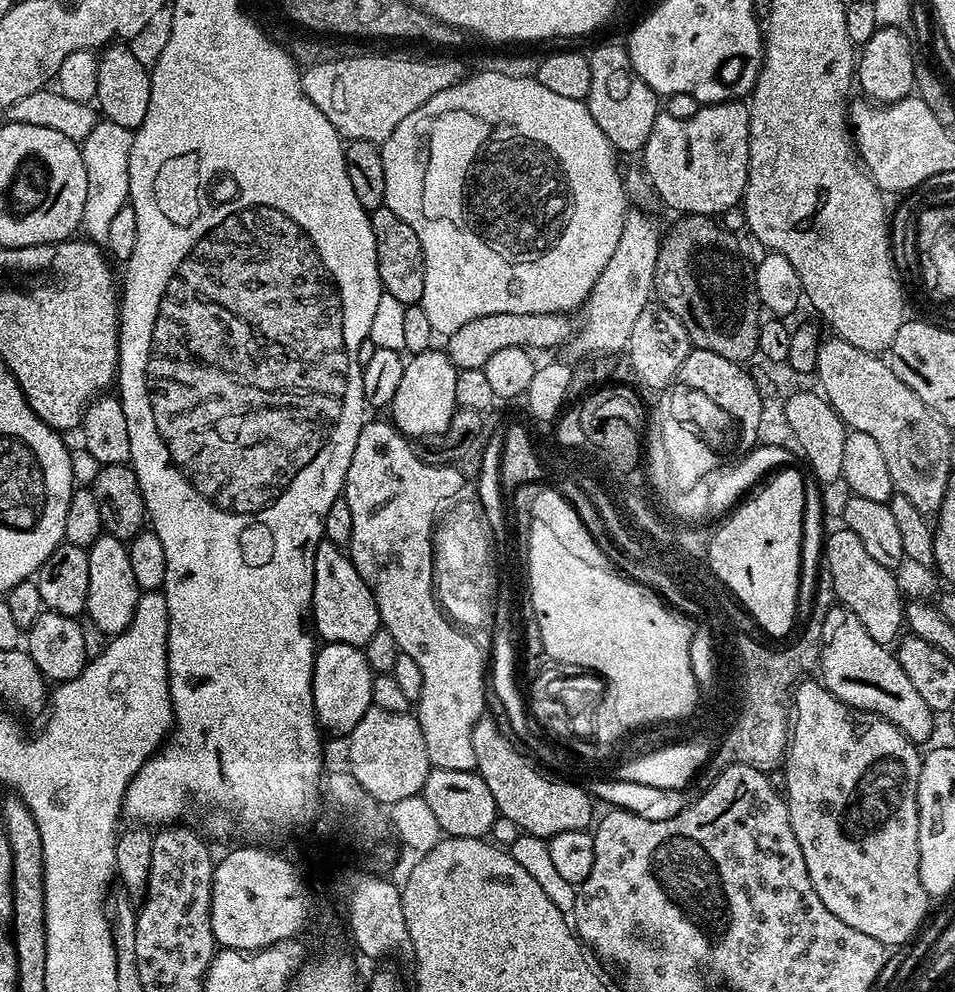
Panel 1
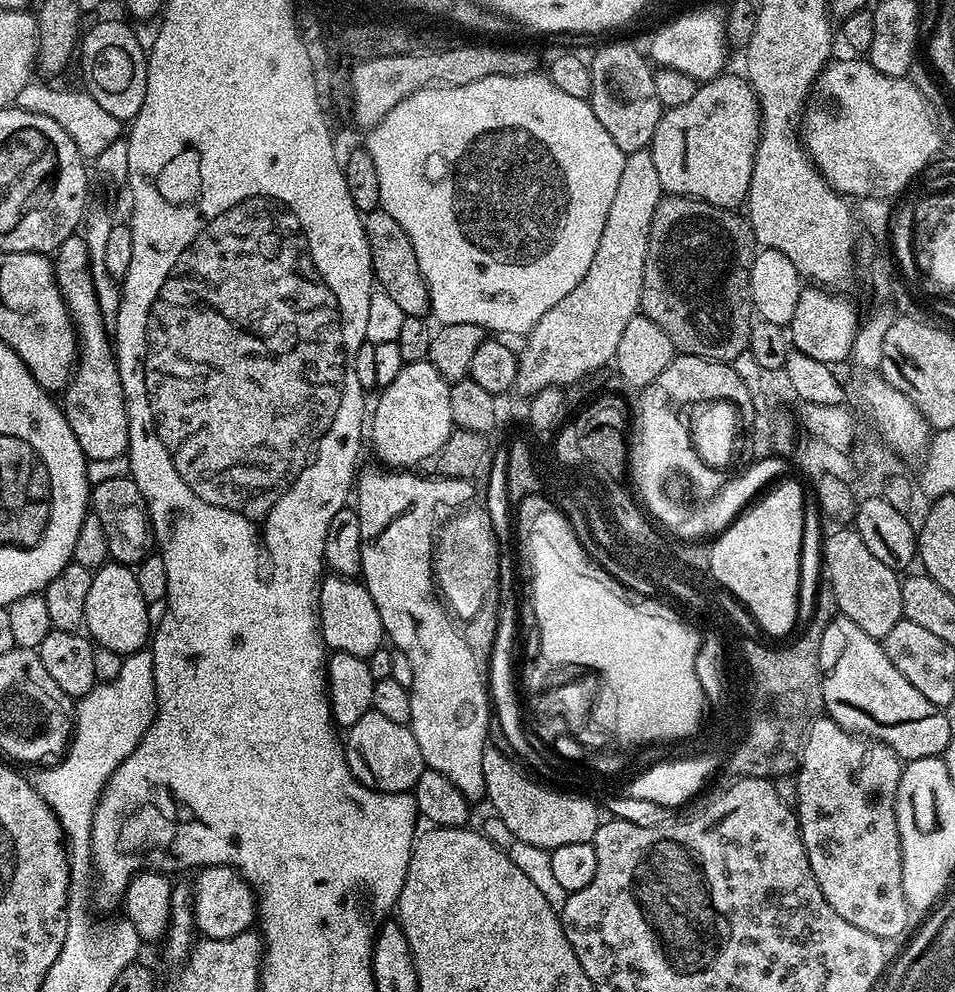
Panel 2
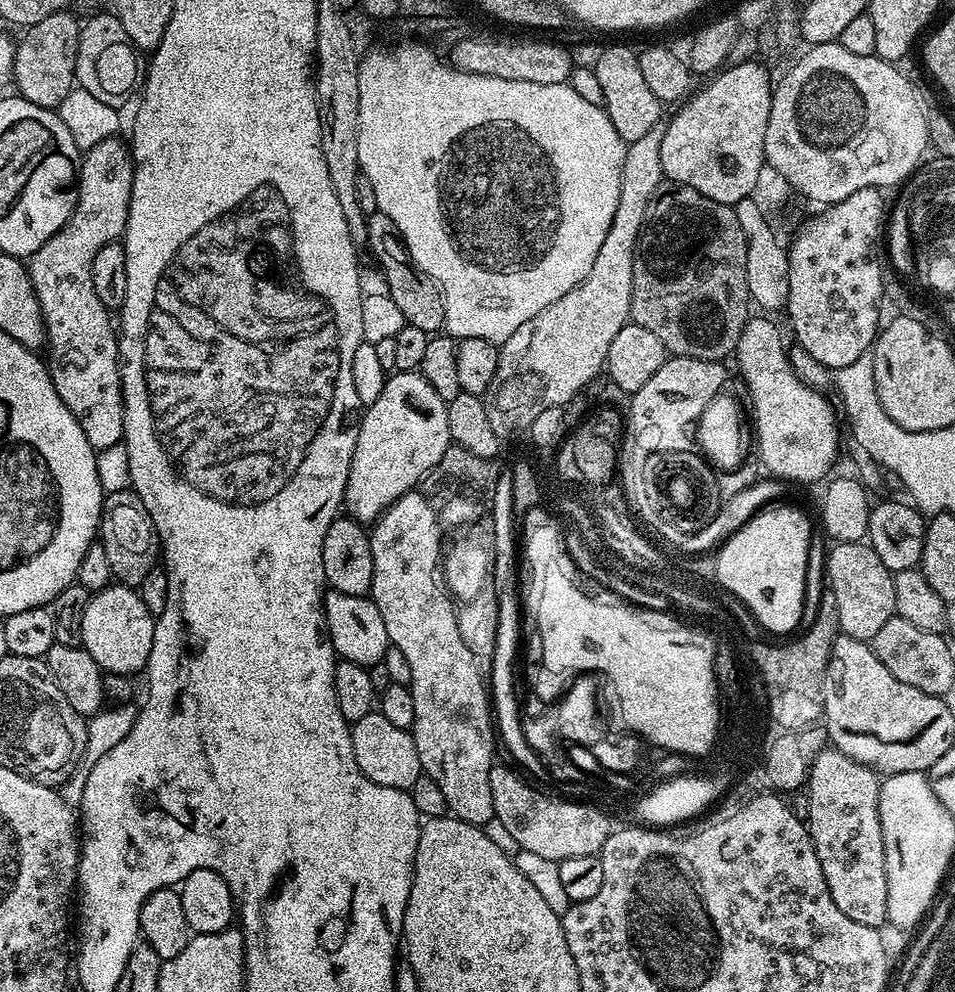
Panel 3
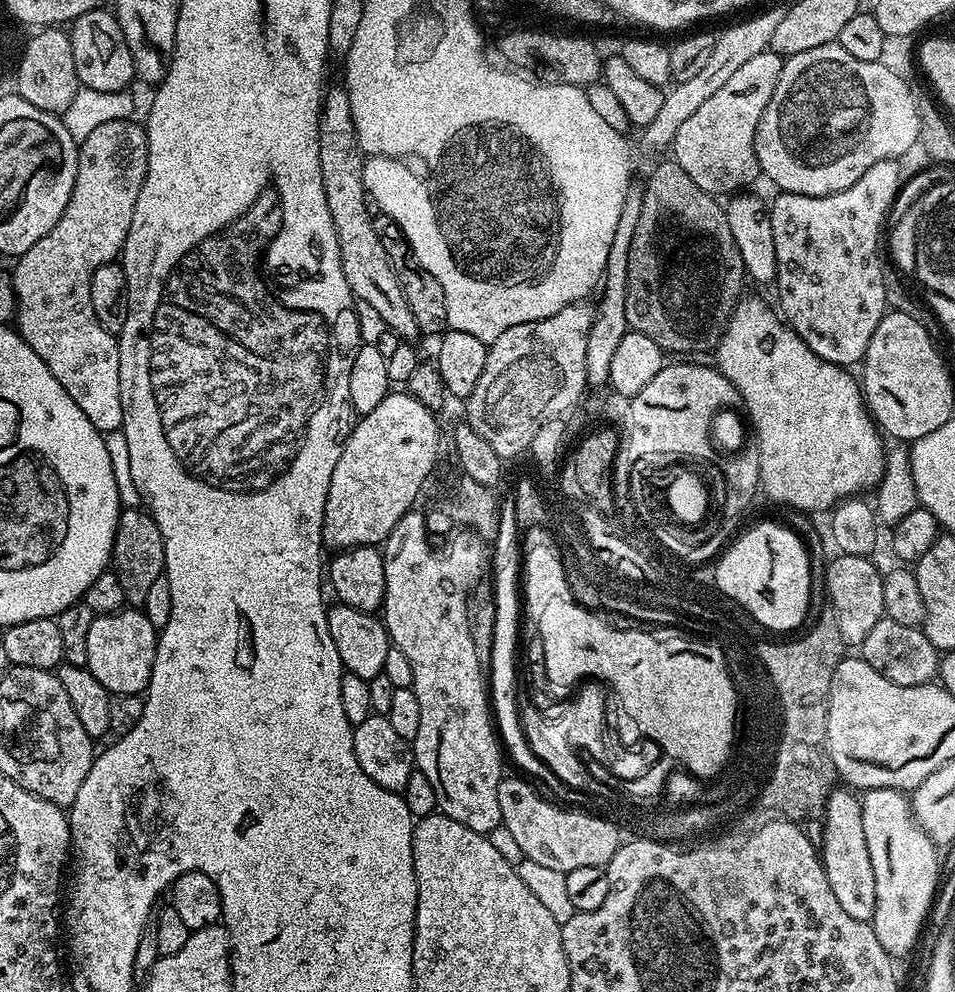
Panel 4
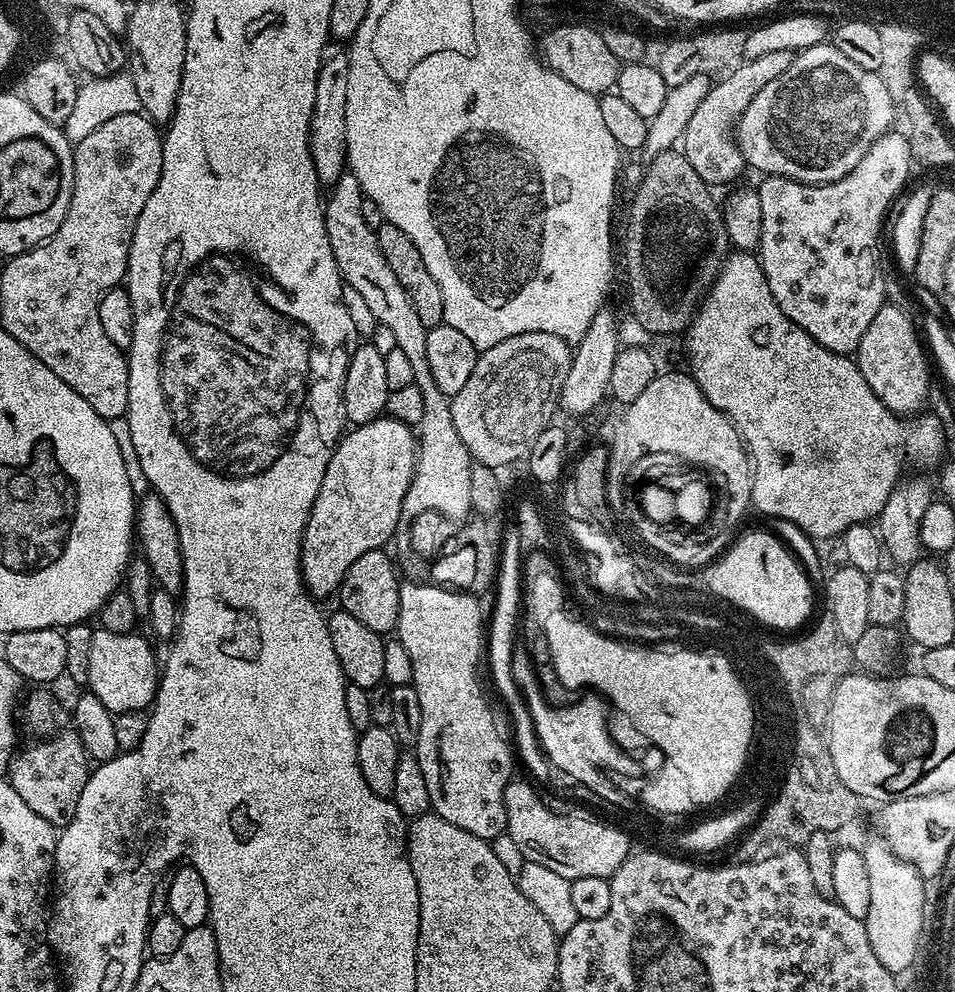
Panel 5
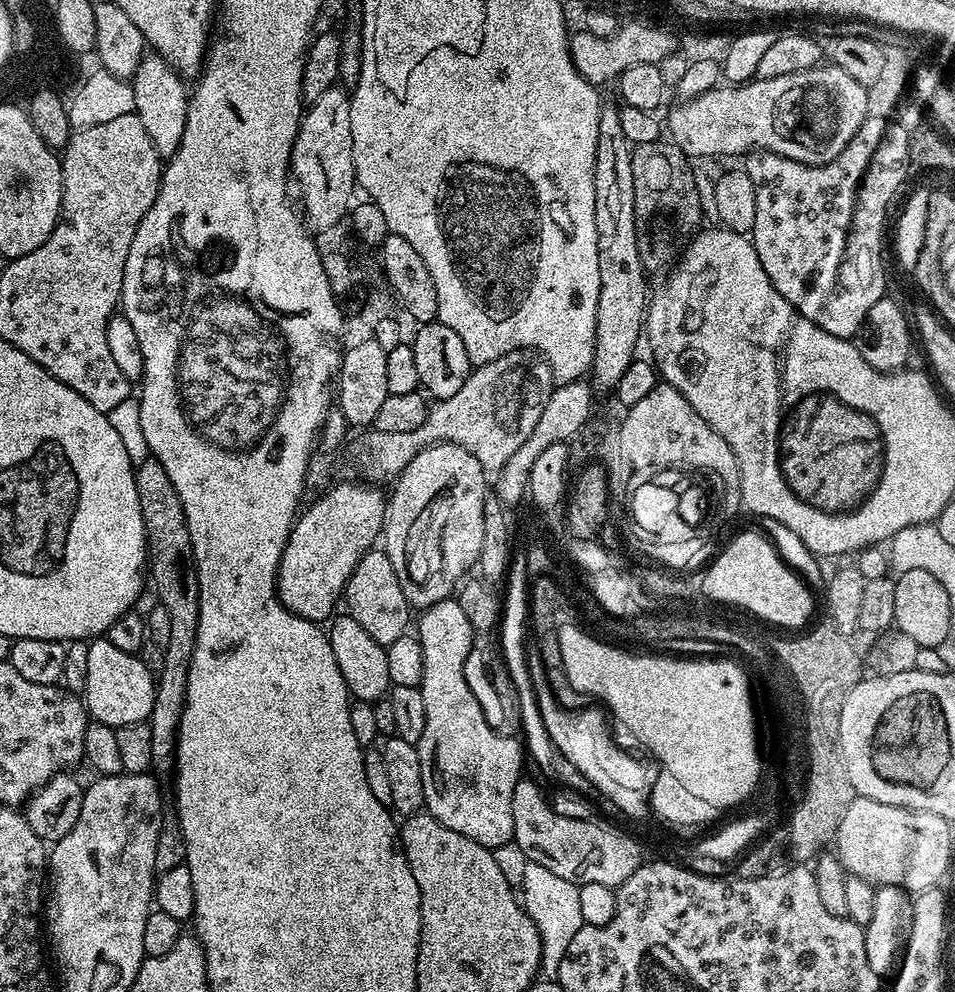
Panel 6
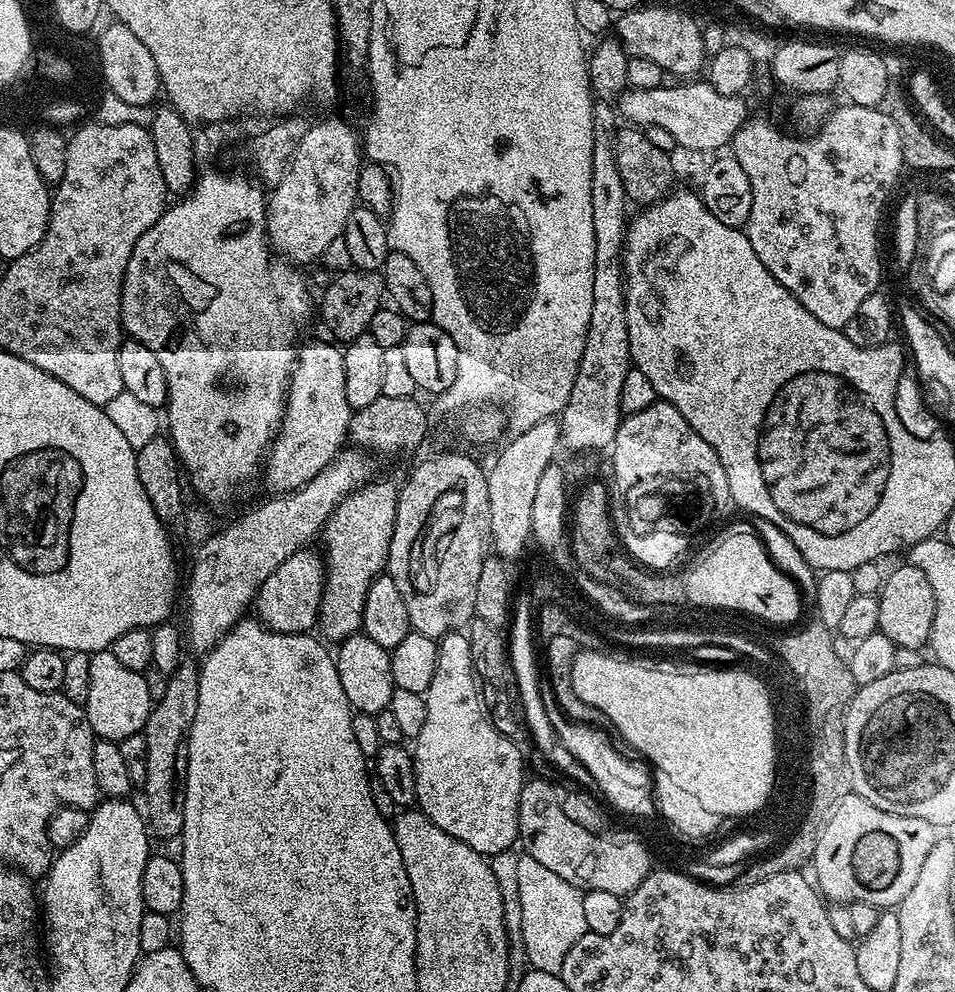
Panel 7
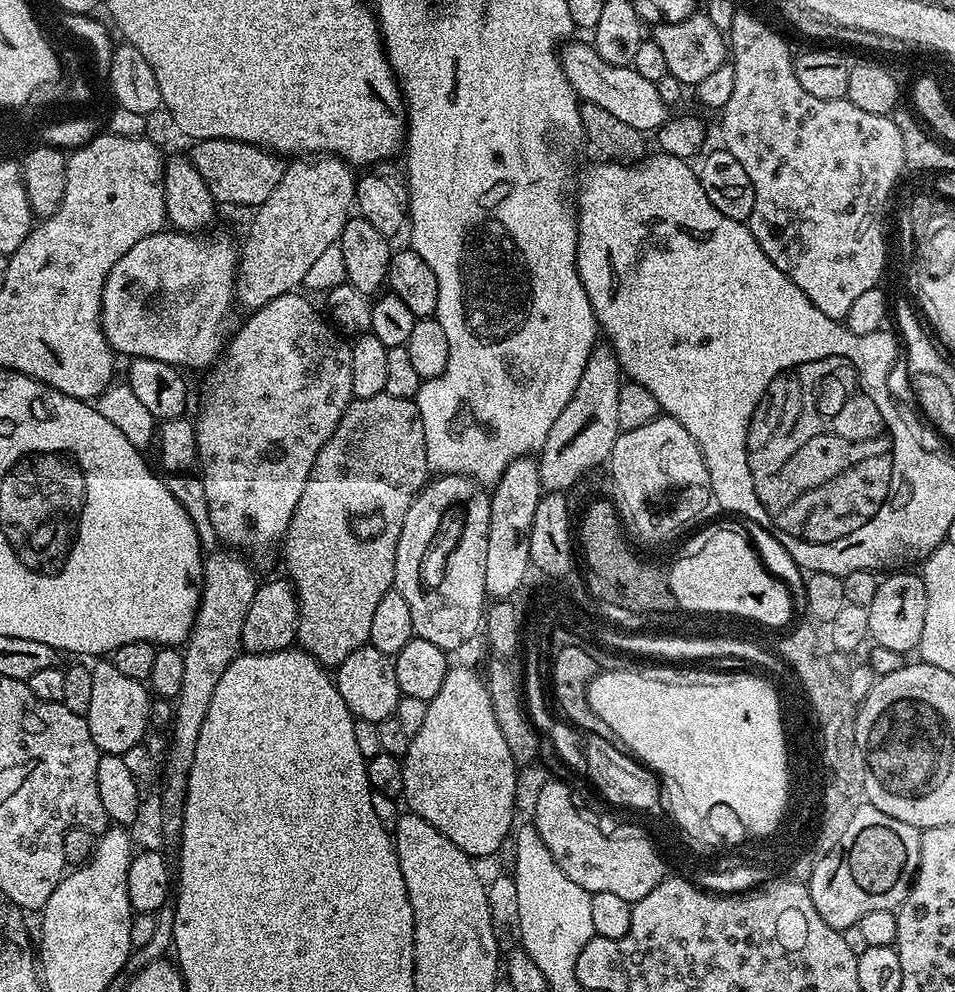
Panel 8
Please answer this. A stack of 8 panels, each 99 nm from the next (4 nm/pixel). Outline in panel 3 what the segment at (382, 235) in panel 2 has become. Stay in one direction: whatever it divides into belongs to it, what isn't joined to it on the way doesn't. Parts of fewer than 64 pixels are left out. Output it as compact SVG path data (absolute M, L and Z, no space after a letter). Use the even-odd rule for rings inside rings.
M376 211L367 217L366 223L368 226L366 246L372 250L372 256L376 259L381 274L384 275L383 287L388 296L394 298L398 310L402 310L404 323L418 326L418 330L429 334L439 333L446 318L444 295L440 293L439 284L412 261L398 226L394 226L394 218L386 218L386 214Z

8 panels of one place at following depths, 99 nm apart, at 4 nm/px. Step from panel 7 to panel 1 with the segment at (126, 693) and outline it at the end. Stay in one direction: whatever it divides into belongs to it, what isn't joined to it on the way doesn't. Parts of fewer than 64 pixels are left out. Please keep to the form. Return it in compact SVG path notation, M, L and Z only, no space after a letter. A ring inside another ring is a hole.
M101 534L88 547L88 557L90 558L90 594L86 616L93 619L109 637L117 636L130 626L141 594L138 582L134 582L134 569L130 566L128 544L113 536Z

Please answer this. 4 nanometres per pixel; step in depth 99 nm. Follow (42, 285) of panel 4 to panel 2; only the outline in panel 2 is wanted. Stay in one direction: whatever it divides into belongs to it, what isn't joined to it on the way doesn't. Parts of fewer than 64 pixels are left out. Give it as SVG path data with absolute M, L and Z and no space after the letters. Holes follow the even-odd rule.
M73 234L62 242L62 246L54 253L54 267L56 270L56 285L60 297L68 307L68 314L72 317L72 326L76 330L78 341L78 359L72 370L72 379L62 393L62 407L66 422L70 422L70 430L74 430L74 438L78 438L78 446L82 446L85 460L94 458L118 458L128 451L130 426L128 425L128 411L122 390L122 378L116 365L116 354L110 334L104 329L102 310L98 310L98 298L92 281L92 270L88 259L88 247L83 235Z

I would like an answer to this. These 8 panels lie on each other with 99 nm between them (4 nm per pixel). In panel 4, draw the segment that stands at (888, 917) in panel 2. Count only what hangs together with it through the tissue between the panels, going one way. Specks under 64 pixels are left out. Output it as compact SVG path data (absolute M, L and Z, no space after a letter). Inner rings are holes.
M837 787L823 806L822 819L825 826L822 859L826 878L830 878L830 890L834 890L842 910L846 910L850 918L871 921L878 898L878 886L874 886L874 866L870 862L870 850L866 850L860 796L847 787Z

